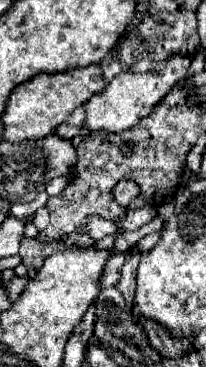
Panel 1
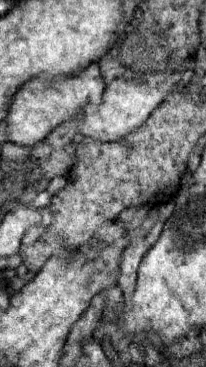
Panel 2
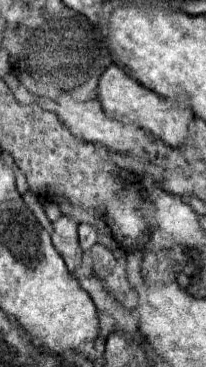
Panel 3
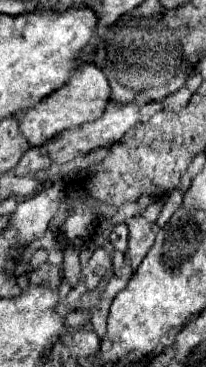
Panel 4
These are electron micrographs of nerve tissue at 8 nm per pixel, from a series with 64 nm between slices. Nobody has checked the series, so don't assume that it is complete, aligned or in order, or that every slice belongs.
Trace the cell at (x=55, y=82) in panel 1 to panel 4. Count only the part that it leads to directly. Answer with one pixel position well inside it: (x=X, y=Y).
(x=83, y=99)

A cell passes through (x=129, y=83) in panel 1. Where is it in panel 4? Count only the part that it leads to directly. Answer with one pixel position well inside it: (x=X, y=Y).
(x=114, y=124)

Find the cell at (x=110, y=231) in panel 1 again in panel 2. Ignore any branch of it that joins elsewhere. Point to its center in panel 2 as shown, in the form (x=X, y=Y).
(x=110, y=233)

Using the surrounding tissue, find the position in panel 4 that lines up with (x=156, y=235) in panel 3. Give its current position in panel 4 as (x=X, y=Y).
(x=49, y=235)

